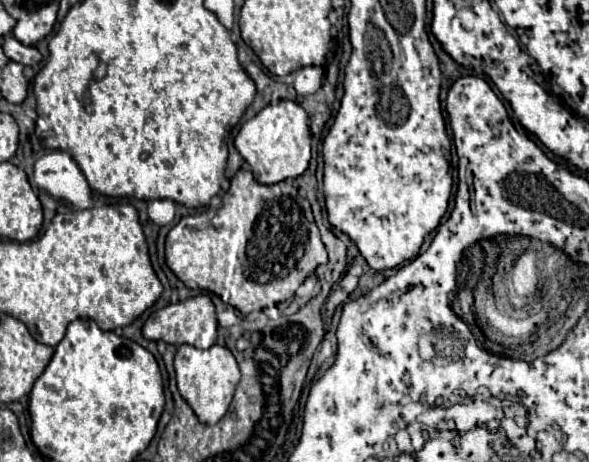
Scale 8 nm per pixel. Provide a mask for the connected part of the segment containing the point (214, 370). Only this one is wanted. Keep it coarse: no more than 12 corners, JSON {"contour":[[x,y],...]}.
{"contour":[[178,346],[178,390],[198,420],[216,424],[240,380],[224,346]]}

